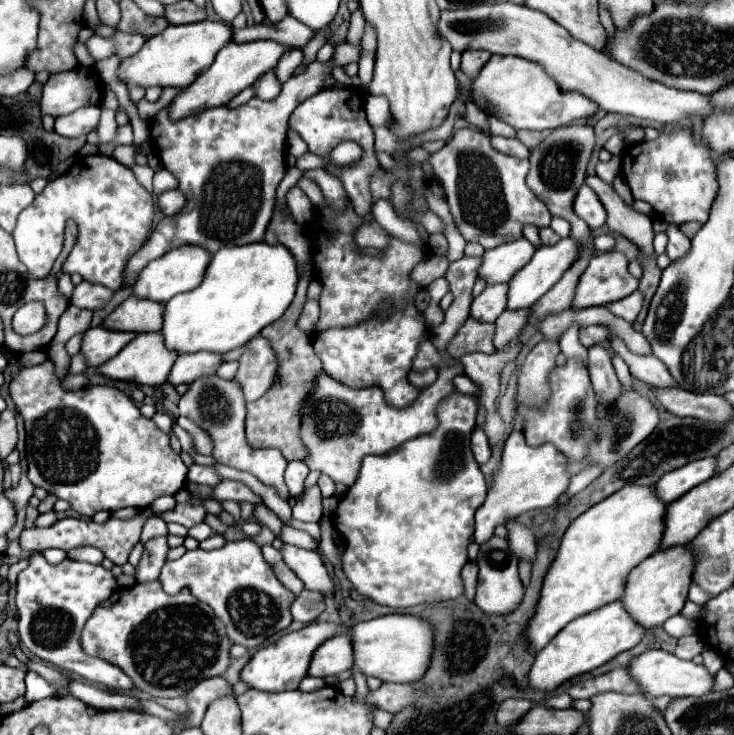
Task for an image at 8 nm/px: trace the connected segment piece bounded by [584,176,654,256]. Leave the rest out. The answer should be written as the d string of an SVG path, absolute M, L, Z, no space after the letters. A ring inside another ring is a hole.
M586 176L584 180L600 198L600 202L604 204L606 212L608 212L608 226L612 232L626 236L628 240L632 240L644 254L652 256L654 248L652 248L652 238L654 238L654 230L652 230L652 220L640 212L636 212L634 208L626 206L624 200L614 192L614 188L610 184L606 184L604 180L600 180L598 176Z

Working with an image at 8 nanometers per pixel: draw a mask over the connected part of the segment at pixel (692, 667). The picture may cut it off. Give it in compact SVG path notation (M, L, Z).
M646 650L640 656L636 656L628 666L628 674L632 680L640 686L640 690L648 696L704 696L712 692L714 676L708 674L704 666L698 666L688 660L680 660L670 652L664 650Z

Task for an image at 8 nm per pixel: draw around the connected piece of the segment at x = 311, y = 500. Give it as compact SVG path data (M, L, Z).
M316 486L308 488L304 492L304 498L300 502L296 502L296 506L292 508L294 520L300 520L300 522L318 522L322 518L322 504L320 504L320 500L322 500L320 490Z

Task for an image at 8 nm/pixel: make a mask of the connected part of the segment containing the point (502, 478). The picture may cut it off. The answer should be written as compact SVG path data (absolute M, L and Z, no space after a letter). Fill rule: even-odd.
M512 432L504 444L500 466L494 476L492 488L486 496L486 502L476 512L474 540L478 544L488 542L494 534L494 528L502 524L508 516L520 516L528 510L540 510L540 508L554 506L558 496L566 492L570 484L570 472L566 466L568 466L568 458L554 444L528 446L522 432Z

